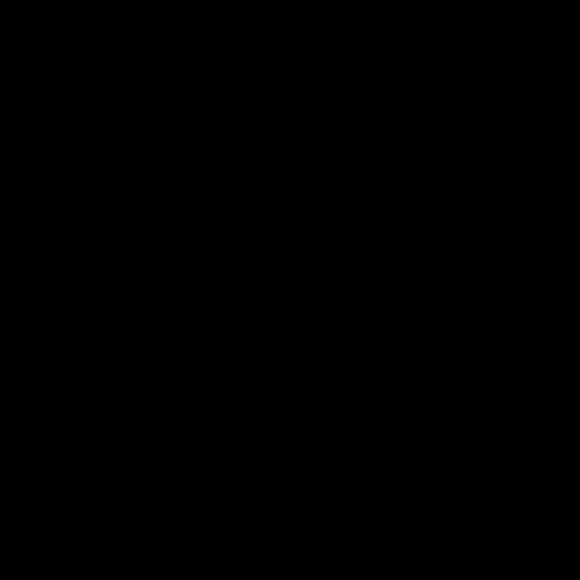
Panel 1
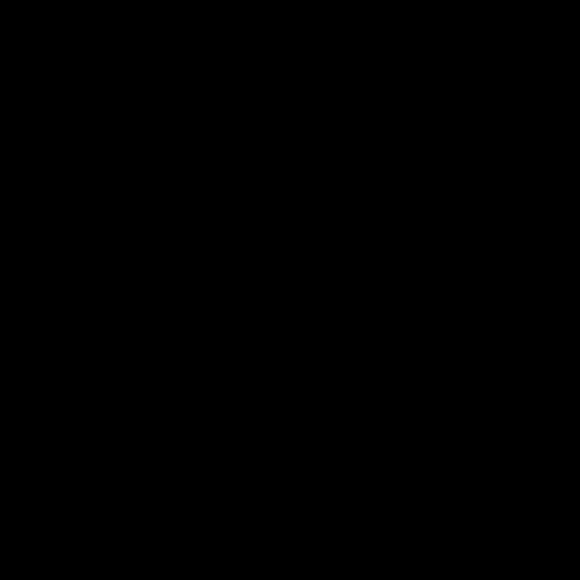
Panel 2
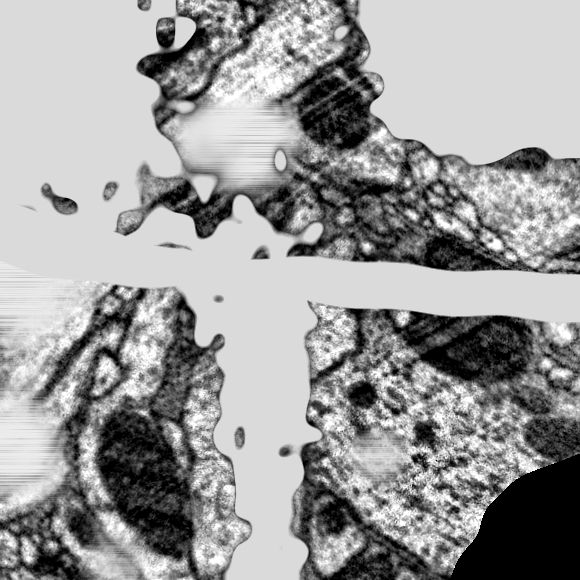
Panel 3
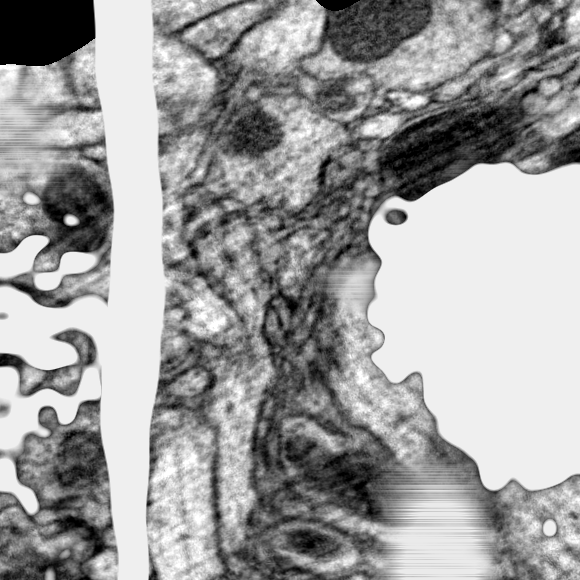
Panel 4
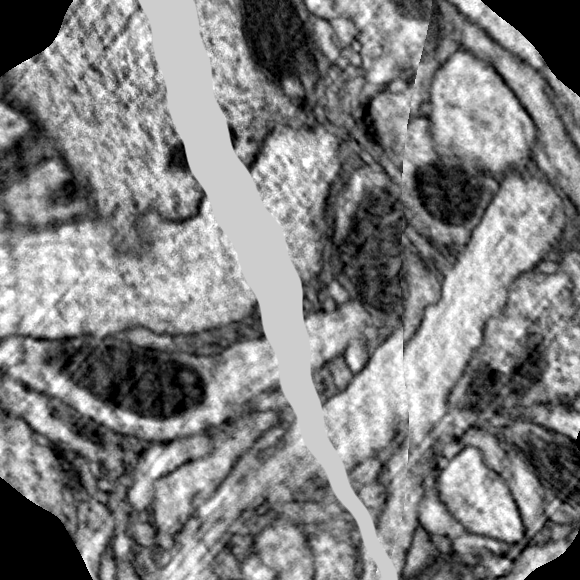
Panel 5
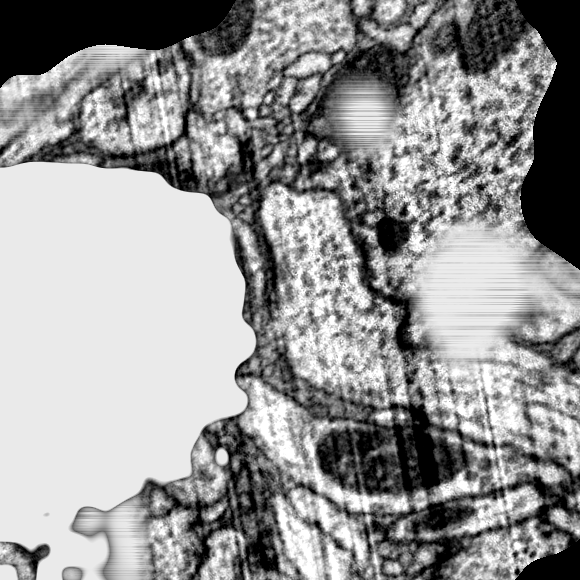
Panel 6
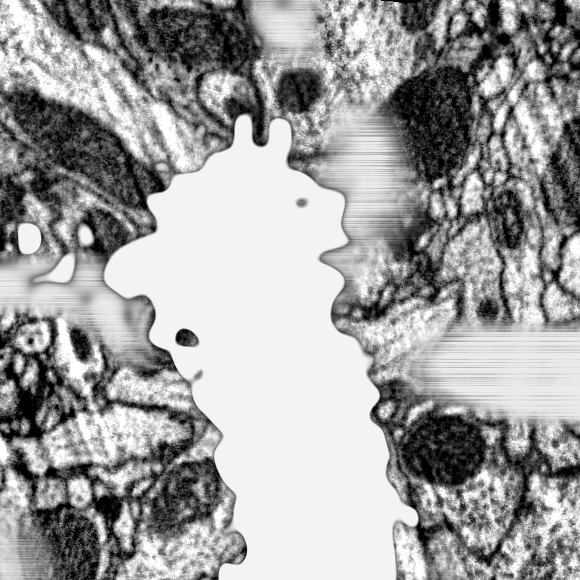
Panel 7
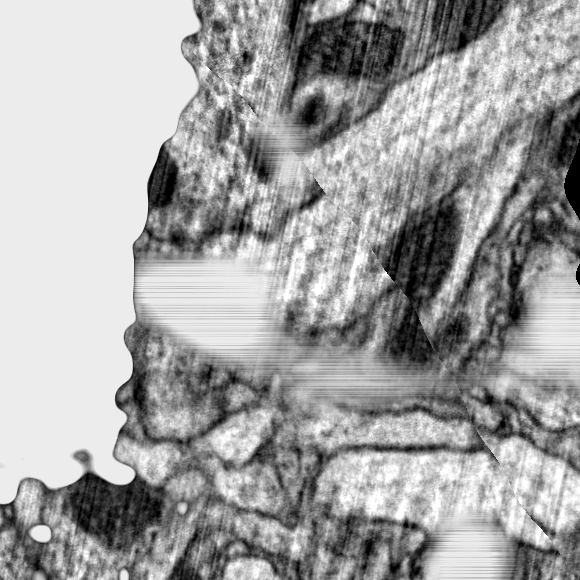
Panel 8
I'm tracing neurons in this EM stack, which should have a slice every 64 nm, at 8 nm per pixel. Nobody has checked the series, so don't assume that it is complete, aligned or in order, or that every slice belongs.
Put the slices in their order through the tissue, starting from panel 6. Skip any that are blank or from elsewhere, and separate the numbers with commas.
6, 5, 3, 8, 4, 7

